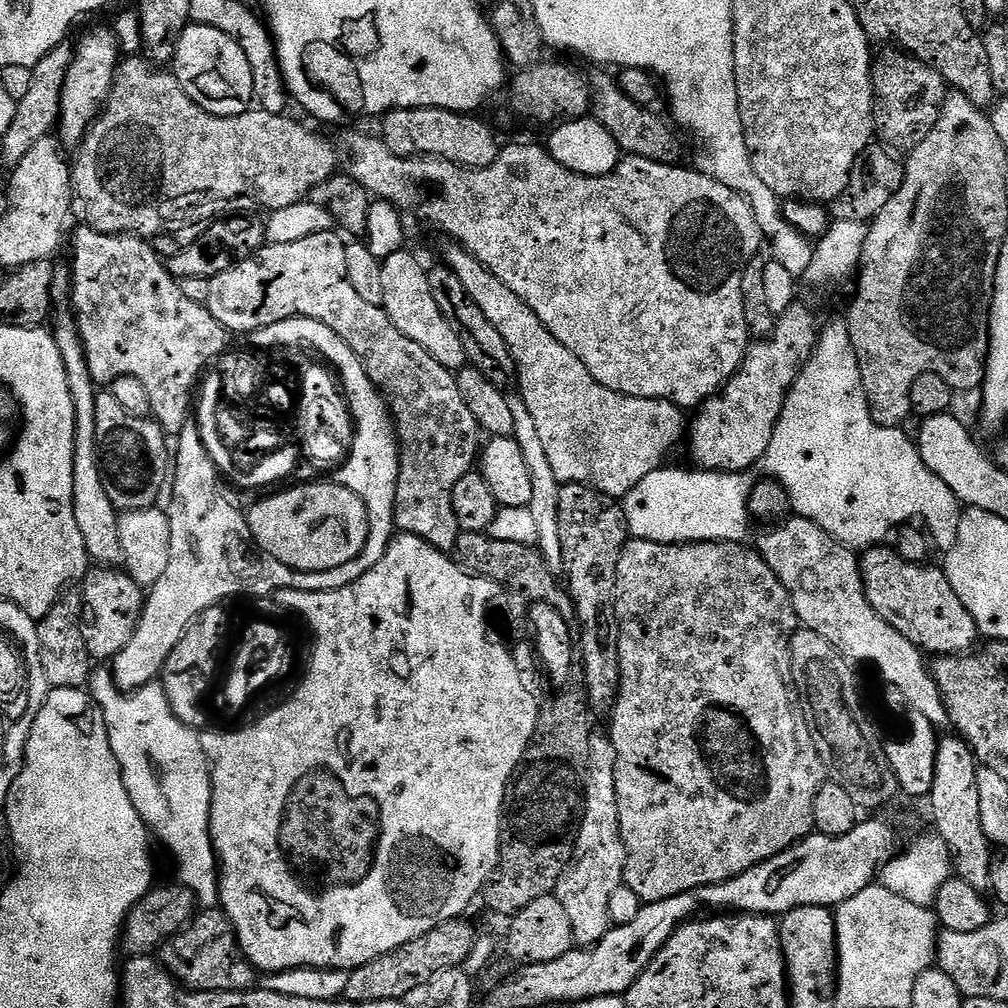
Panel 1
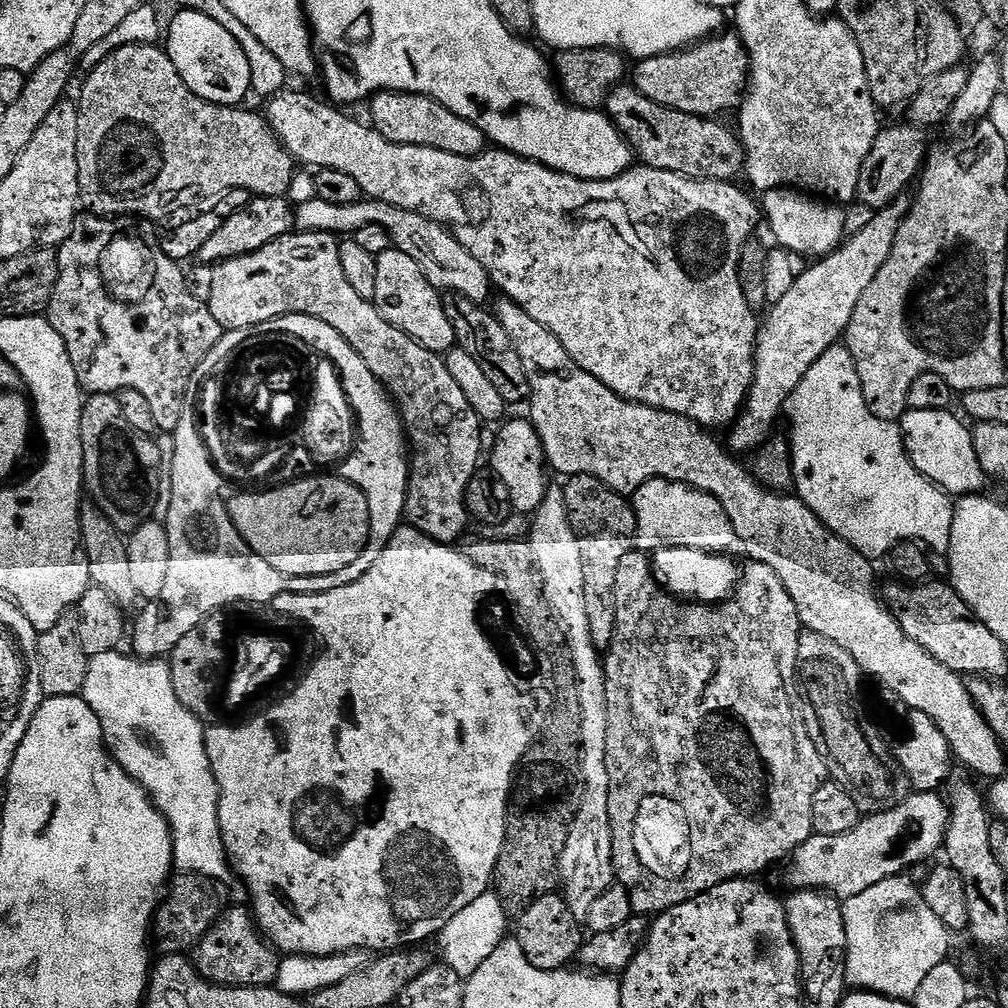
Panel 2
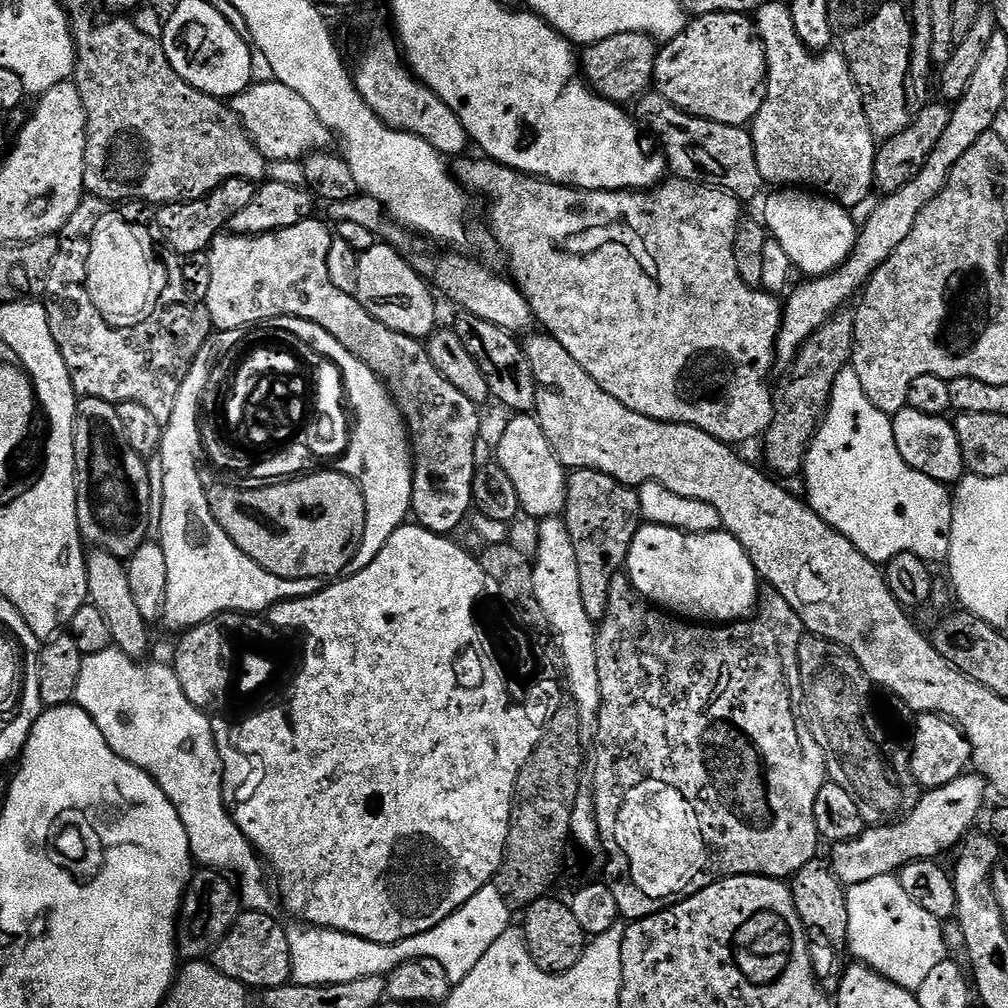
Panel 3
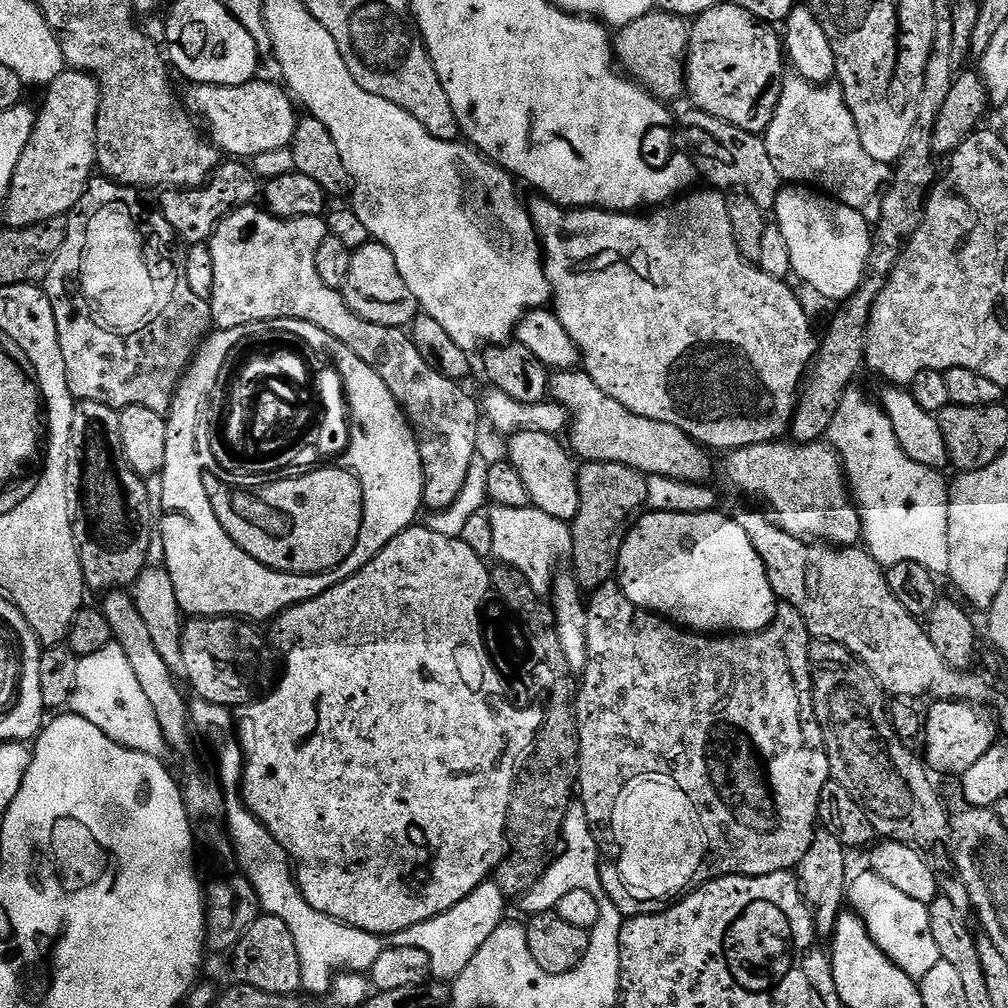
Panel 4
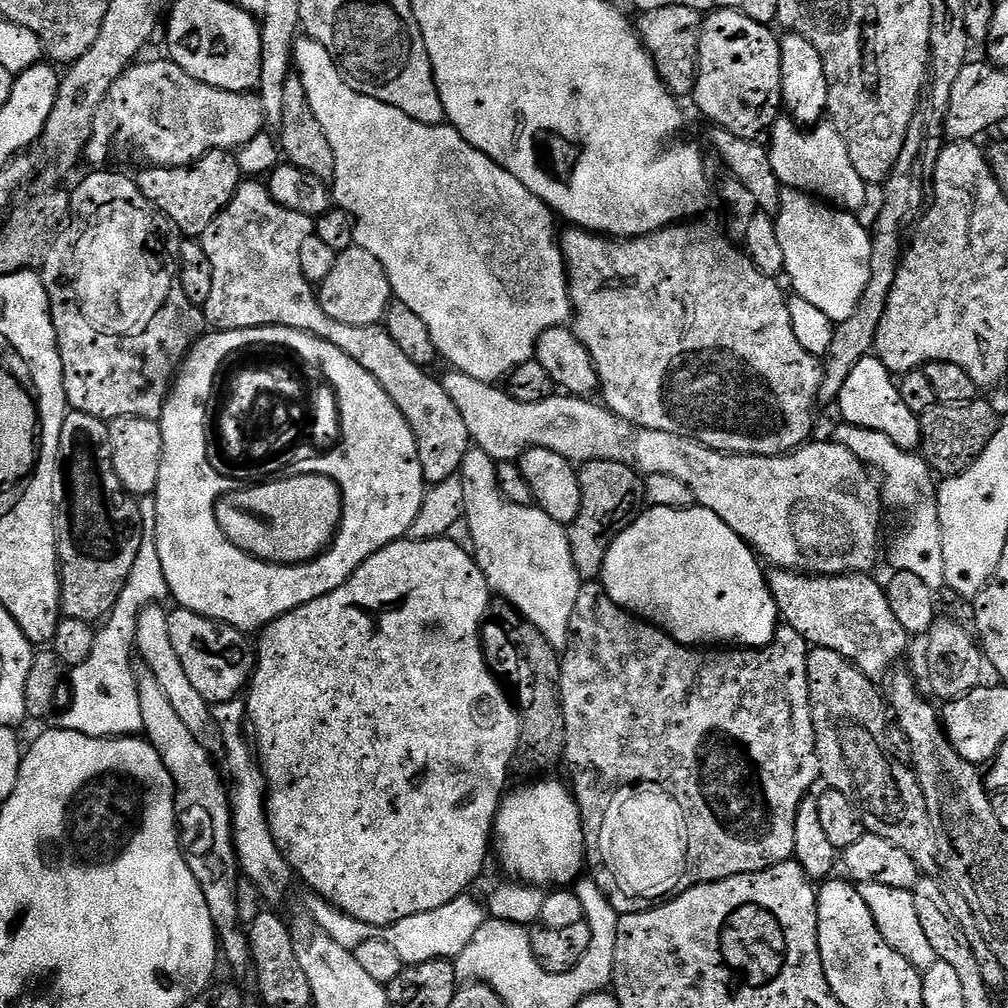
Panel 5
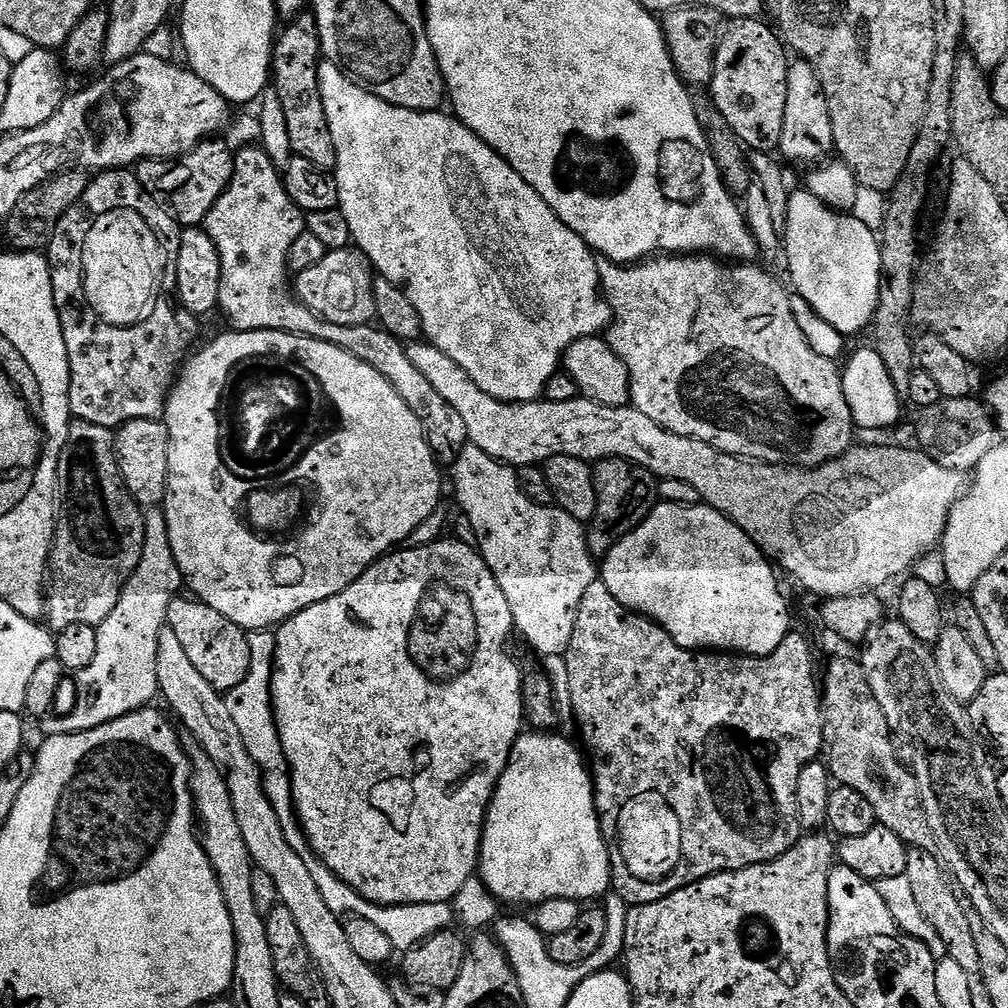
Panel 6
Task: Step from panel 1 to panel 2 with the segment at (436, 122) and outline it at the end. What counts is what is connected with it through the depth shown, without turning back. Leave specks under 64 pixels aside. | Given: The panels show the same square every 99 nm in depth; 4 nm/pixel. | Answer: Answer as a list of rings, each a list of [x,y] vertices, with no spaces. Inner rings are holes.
[[[377,92],[370,101],[372,120],[376,131],[395,144],[410,146],[430,146],[434,150],[446,150],[459,156],[477,156],[485,151],[486,141],[482,130],[474,126],[474,122],[466,122],[458,118],[458,114],[450,114],[446,106],[434,102],[425,96],[409,92]]]

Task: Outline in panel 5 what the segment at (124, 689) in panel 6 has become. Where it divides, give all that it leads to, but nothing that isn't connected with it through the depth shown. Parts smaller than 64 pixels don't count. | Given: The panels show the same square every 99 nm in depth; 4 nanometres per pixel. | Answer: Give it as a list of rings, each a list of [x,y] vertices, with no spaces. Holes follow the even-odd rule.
[[[140,560],[140,569],[130,574],[118,602],[113,606],[107,617],[108,625],[97,631],[94,650],[86,662],[78,665],[80,672],[80,689],[76,696],[80,699],[80,724],[78,730],[87,736],[135,736],[144,732],[144,718],[142,716],[142,702],[140,701],[140,686],[138,676],[132,673],[132,647],[138,644],[138,625],[141,623],[142,610],[157,603],[155,598],[162,588],[169,585],[167,577],[159,572],[156,567],[147,568],[145,560]]]

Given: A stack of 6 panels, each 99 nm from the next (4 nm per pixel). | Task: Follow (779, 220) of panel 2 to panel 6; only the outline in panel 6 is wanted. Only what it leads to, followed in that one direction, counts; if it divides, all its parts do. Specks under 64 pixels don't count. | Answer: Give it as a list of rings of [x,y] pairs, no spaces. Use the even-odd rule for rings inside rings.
[[[807,190],[793,191],[788,197],[788,218],[782,224],[782,252],[788,255],[791,287],[813,306],[819,315],[836,330],[852,338],[855,332],[869,327],[880,301],[880,241],[856,214],[845,214],[827,208],[819,198]]]

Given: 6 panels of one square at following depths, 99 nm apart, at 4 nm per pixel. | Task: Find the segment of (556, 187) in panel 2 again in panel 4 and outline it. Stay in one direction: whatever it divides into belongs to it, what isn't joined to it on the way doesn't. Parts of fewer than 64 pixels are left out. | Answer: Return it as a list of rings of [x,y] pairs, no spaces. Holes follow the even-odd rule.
[[[253,78],[238,86],[198,84],[189,87],[188,93],[183,93],[182,100],[188,111],[202,121],[212,143],[225,157],[248,158],[244,156],[280,152],[283,148],[287,149],[296,136],[298,115],[293,97],[279,83],[271,84],[260,79]],[[720,190],[696,191],[689,191],[673,199],[667,206],[657,207],[647,214],[608,212],[604,208],[564,208],[547,198],[531,201],[528,213],[532,215],[536,234],[540,237],[544,273],[552,287],[550,304],[558,322],[566,326],[566,334],[570,334],[578,346],[583,371],[594,378],[598,387],[610,394],[614,402],[622,402],[626,410],[654,422],[678,426],[678,430],[709,450],[735,450],[755,444],[770,444],[789,435],[802,385],[812,367],[812,361],[816,359],[818,336],[812,333],[812,324],[788,282],[760,271],[753,261],[738,254],[738,242],[734,242],[734,229],[730,227],[728,196]]]

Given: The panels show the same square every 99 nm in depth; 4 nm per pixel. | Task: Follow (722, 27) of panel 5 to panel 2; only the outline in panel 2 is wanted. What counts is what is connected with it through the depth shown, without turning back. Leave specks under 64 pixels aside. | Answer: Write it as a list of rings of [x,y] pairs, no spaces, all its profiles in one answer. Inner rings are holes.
[[[721,31],[719,34],[713,35],[711,38],[697,43],[695,46],[680,49],[679,52],[663,52],[660,56],[646,56],[635,61],[636,69],[631,69],[630,83],[633,88],[638,90],[638,94],[646,94],[646,98],[650,98],[650,102],[658,102],[658,106],[670,106],[670,110],[682,110],[686,114],[694,114],[695,116],[703,116],[705,118],[716,118],[721,114],[719,112],[735,113],[740,107],[740,103],[744,100],[744,94],[748,91],[748,52],[744,48],[739,35],[735,31]]]

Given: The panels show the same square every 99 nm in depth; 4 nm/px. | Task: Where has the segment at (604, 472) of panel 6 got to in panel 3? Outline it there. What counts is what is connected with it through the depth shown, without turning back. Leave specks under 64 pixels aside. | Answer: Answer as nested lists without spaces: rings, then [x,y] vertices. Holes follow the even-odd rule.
[[[577,468],[568,478],[568,501],[562,513],[574,538],[578,554],[578,582],[582,582],[582,602],[593,622],[604,619],[610,598],[610,582],[621,575],[628,563],[628,551],[634,534],[641,526],[640,493],[631,484],[623,484],[610,474]]]

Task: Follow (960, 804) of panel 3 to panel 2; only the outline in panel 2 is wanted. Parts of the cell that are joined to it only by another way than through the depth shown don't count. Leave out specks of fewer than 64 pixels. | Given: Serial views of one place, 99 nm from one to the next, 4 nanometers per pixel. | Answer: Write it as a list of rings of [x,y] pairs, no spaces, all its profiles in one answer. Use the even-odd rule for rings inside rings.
[[[913,791],[898,806],[885,812],[874,812],[865,815],[846,834],[830,834],[829,836],[813,835],[798,850],[792,853],[790,859],[783,865],[784,873],[780,880],[785,889],[799,890],[814,888],[817,892],[829,892],[837,900],[843,902],[854,898],[854,894],[862,894],[862,890],[870,890],[870,886],[878,886],[878,882],[890,880],[904,874],[907,868],[920,864],[939,853],[944,846],[944,835],[948,829],[949,805],[936,792]]]

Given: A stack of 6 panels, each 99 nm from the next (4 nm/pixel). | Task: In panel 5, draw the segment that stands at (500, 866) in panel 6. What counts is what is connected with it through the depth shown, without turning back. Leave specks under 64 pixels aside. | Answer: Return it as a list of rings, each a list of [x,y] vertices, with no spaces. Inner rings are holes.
[[[540,780],[505,795],[496,815],[494,852],[504,859],[504,868],[512,875],[509,877],[539,886],[568,886],[581,877],[586,825],[573,794],[560,780]]]

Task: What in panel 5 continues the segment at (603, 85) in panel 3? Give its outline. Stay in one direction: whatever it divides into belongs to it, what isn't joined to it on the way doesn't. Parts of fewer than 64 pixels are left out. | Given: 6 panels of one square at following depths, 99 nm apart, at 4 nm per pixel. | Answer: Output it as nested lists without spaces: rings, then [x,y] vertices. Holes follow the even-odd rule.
[[[662,6],[653,12],[645,11],[644,17],[638,20],[638,30],[646,41],[651,53],[656,57],[657,67],[669,88],[677,97],[691,93],[696,86],[696,78],[702,68],[702,29],[705,27],[705,17],[697,8],[690,6]]]

